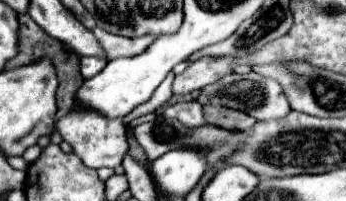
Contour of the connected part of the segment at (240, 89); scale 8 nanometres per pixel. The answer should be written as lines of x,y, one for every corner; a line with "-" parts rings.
253,71
247,73
247,75
237,75
237,73
223,75
221,79
217,79
217,83
211,83
211,85
201,89
199,103
201,105
211,103
211,105
219,105
219,107
231,107
231,109
249,113
257,121
261,121
261,119
281,119
291,111
289,101
281,91
281,85
277,85
273,79
265,79
265,77
261,77

